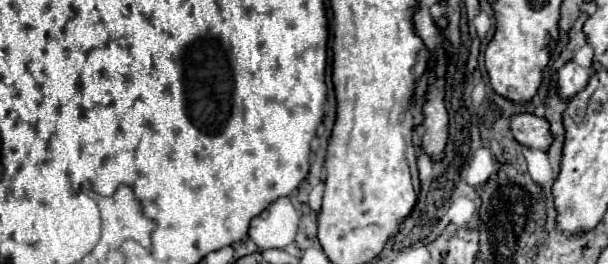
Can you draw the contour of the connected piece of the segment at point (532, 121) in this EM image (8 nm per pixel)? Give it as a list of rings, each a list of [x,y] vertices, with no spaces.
[[[517,113],[511,117],[511,133],[521,145],[529,145],[547,151],[551,145],[551,131],[545,119],[533,113]]]

